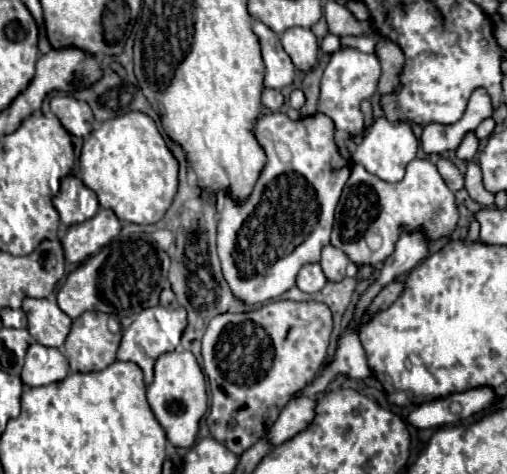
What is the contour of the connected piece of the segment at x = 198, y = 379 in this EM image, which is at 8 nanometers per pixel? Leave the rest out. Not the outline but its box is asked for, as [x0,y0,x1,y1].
[147,351,207,447]

